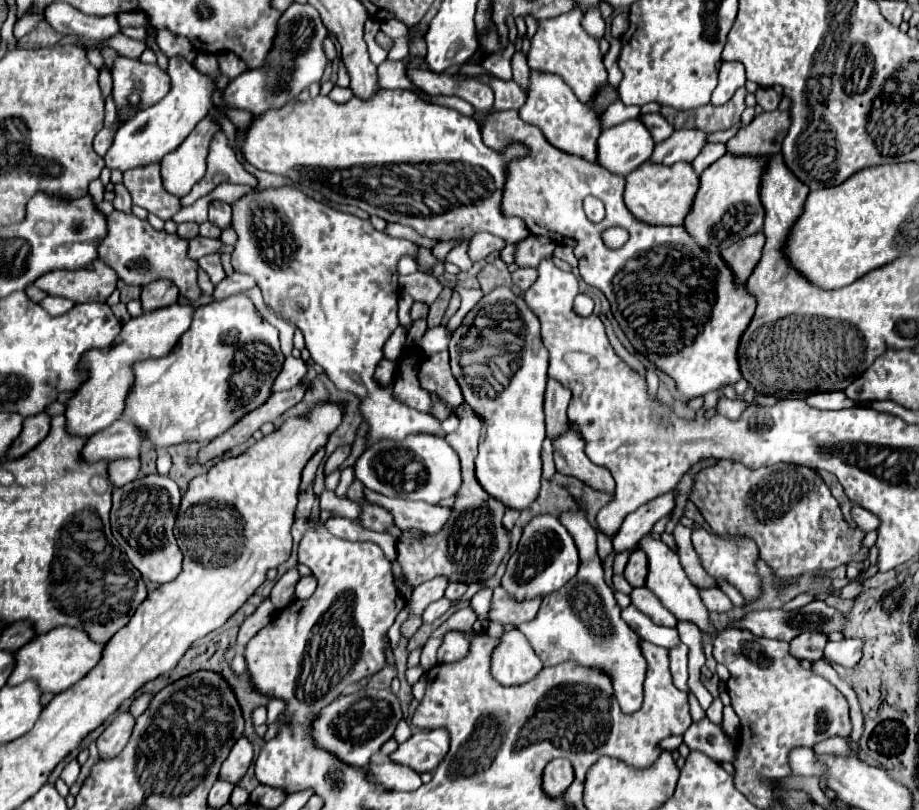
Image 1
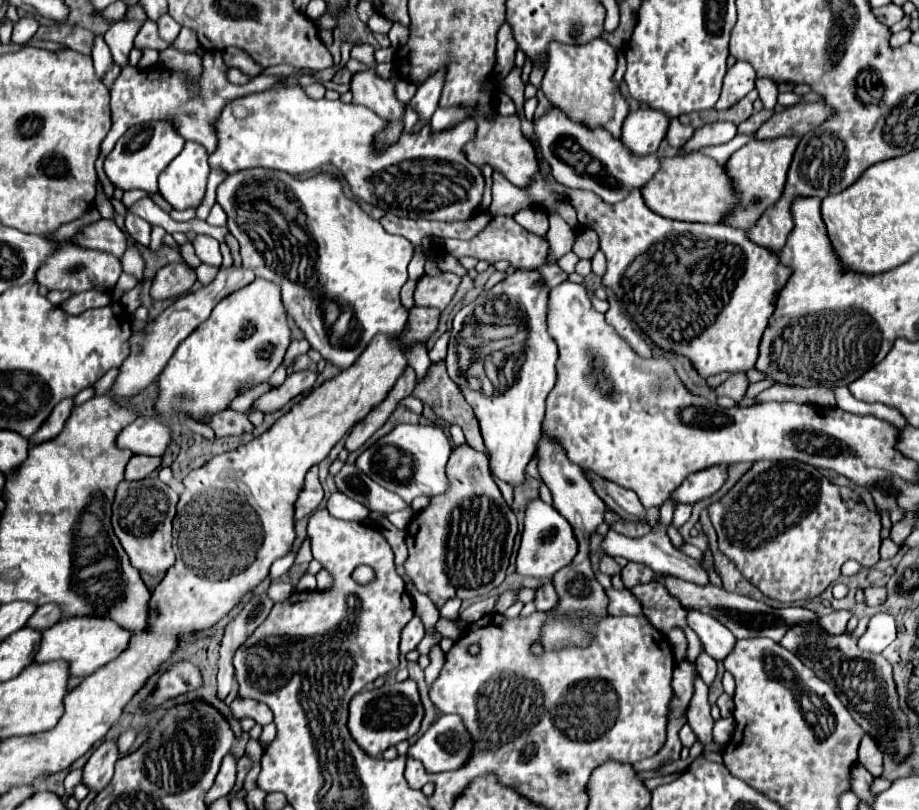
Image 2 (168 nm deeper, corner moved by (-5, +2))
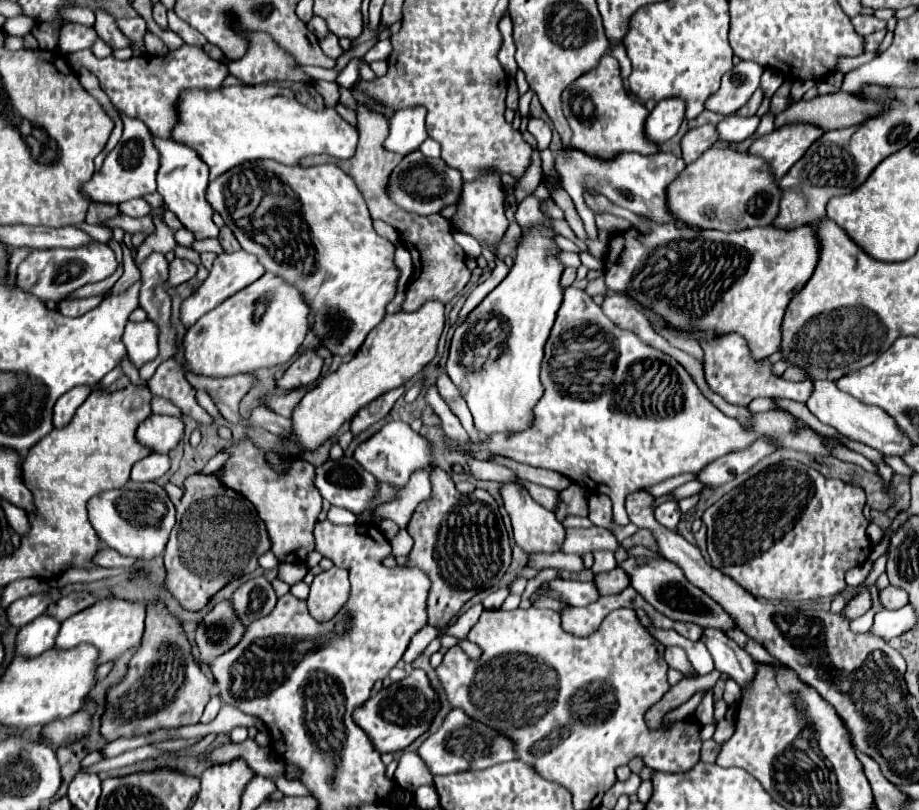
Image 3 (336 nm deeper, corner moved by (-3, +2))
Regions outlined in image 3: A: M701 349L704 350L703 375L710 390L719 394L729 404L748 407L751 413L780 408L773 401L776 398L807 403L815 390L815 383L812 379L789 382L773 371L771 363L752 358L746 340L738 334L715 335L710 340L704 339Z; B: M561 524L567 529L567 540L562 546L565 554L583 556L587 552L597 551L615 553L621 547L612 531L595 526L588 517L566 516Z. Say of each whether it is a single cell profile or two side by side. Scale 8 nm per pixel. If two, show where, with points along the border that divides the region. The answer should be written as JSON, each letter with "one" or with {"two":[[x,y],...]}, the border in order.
{"A":{"two":[[773,399],[771,397],[756,397],[747,406]]},"B":{"two":[[593,525],[590,527],[571,526],[566,528]]}}

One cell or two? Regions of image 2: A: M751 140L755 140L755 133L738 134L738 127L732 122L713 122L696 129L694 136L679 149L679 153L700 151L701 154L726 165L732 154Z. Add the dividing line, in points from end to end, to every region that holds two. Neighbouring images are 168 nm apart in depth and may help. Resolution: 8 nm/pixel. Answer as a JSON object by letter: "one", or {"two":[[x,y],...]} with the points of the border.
{"A":{"two":[[737,135],[724,143],[705,145],[698,150]]}}

